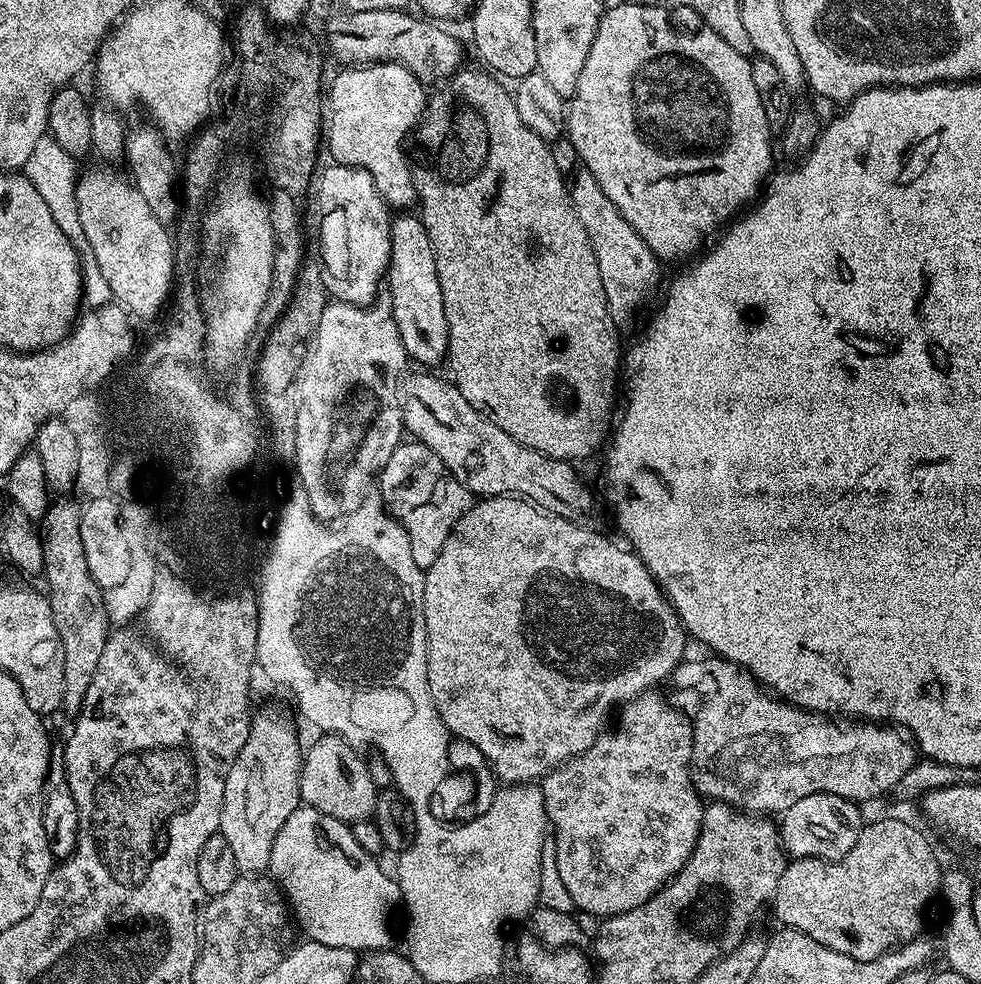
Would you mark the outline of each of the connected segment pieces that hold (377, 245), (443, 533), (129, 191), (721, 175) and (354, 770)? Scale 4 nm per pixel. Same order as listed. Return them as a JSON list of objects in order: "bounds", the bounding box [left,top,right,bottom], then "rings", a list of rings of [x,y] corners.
[{"bounds":[314,163,390,308],"rings":[[[329,163],[329,168],[319,173],[314,180],[316,208],[320,211],[320,266],[319,283],[329,292],[333,301],[367,308],[381,295],[390,262],[390,209],[382,194],[374,186],[370,174],[361,168],[345,164]]]},{"bounds":[378,442,474,570],"rings":[[[402,442],[397,446],[394,454],[390,454],[390,462],[386,462],[386,466],[380,471],[378,488],[379,484],[380,496],[385,504],[383,507],[390,513],[392,519],[402,525],[410,538],[410,554],[414,554],[414,562],[418,562],[418,566],[425,570],[434,566],[434,558],[438,558],[446,538],[450,538],[456,523],[472,508],[474,503],[472,492],[466,490],[466,486],[458,483],[453,476],[447,475],[443,464],[433,457],[432,451],[419,442]]]},{"bounds":[76,166,174,320],"rings":[[[100,166],[104,168],[96,168],[93,172],[88,172],[79,177],[76,182],[76,201],[78,202],[78,218],[82,222],[82,230],[84,231],[84,244],[86,248],[89,248],[92,251],[92,256],[96,259],[96,268],[100,271],[100,276],[104,279],[104,284],[106,287],[112,291],[111,299],[115,301],[115,303],[123,306],[133,317],[141,316],[144,320],[152,320],[156,315],[160,312],[160,307],[165,304],[169,299],[170,293],[174,288],[173,281],[173,245],[174,240],[168,237],[169,229],[164,225],[162,221],[158,218],[154,218],[154,214],[150,210],[150,206],[146,206],[146,198],[142,198],[142,194],[137,188],[135,188],[127,179],[124,180],[119,176],[116,172],[111,172],[111,167],[108,166]]]},{"bounds":[566,4,774,262],"rings":[[[616,4],[613,8],[609,7],[600,17],[598,34],[594,34],[594,46],[590,46],[586,66],[582,66],[582,74],[578,78],[576,93],[570,97],[570,103],[566,108],[566,135],[574,144],[583,171],[591,174],[598,182],[598,186],[602,186],[606,198],[614,202],[622,218],[626,218],[626,222],[634,226],[642,242],[650,246],[656,259],[661,262],[684,259],[687,261],[693,255],[691,252],[711,232],[719,233],[729,221],[739,217],[761,195],[774,168],[772,165],[774,133],[766,122],[762,101],[758,98],[758,90],[754,86],[754,78],[750,78],[752,60],[745,53],[734,50],[730,42],[726,42],[711,28],[704,26],[701,27],[701,32],[679,32],[668,21],[668,16],[670,16],[669,9],[663,6],[655,8],[652,4]]]},{"bounds":[300,734,378,822],"rings":[[[335,734],[317,735],[312,745],[307,745],[300,766],[300,798],[305,805],[331,818],[345,822],[369,819],[376,810],[378,789],[368,772],[368,765],[351,748],[343,736]]]}]

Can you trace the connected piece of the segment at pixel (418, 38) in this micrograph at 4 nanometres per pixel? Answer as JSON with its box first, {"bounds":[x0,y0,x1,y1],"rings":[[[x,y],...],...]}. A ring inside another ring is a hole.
{"bounds":[326,9,464,82],"rings":[[[403,9],[398,11],[374,10],[344,12],[342,14],[343,15],[338,18],[337,16],[333,17],[326,26],[326,30],[330,32],[330,42],[328,44],[330,52],[333,58],[339,61],[339,65],[363,66],[372,63],[403,64],[403,66],[411,70],[421,82],[429,82],[428,80],[438,77],[439,74],[442,74],[441,76],[451,75],[454,71],[457,71],[463,63],[461,60],[464,46],[459,43],[456,38],[450,36],[447,29],[427,19],[421,17],[418,17],[418,19]]]}

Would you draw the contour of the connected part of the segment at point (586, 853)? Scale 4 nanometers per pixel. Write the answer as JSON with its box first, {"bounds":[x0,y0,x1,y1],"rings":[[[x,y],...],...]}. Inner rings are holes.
{"bounds":[542,690,706,918],"rings":[[[649,690],[623,705],[615,720],[616,725],[601,731],[582,754],[542,777],[544,814],[551,831],[556,831],[559,877],[575,907],[595,918],[617,916],[642,906],[677,876],[696,849],[706,807],[692,783],[693,721],[689,717],[687,720],[674,705],[667,704],[660,690]]]}

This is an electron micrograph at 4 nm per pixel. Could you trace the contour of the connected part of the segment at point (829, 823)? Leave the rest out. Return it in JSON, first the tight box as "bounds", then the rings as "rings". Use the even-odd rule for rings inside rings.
{"bounds":[778,792,862,860],"rings":[[[819,792],[810,794],[810,798],[802,798],[794,802],[782,813],[778,820],[780,842],[789,857],[797,860],[814,858],[815,860],[840,860],[850,850],[854,850],[854,842],[858,842],[858,834],[862,827],[860,812],[853,801]]]}

